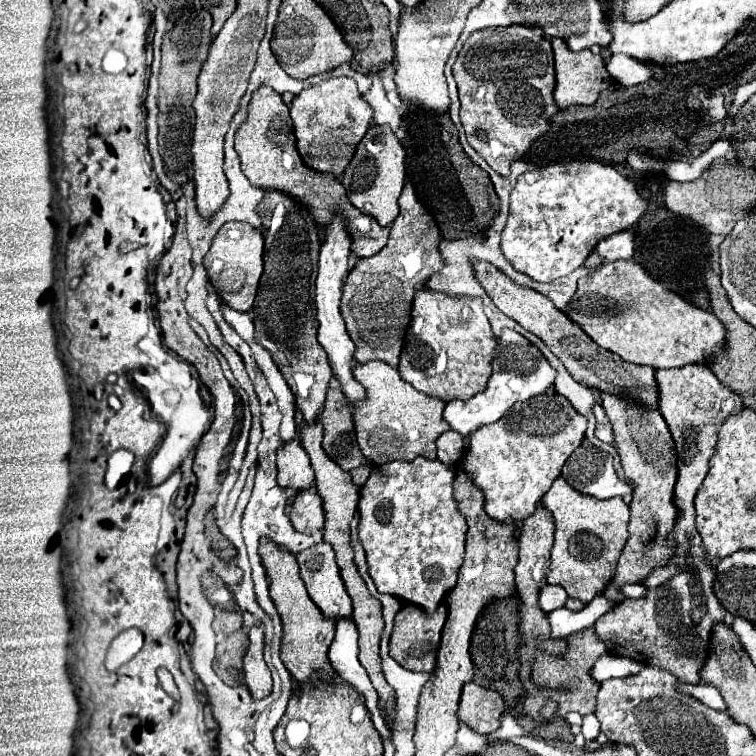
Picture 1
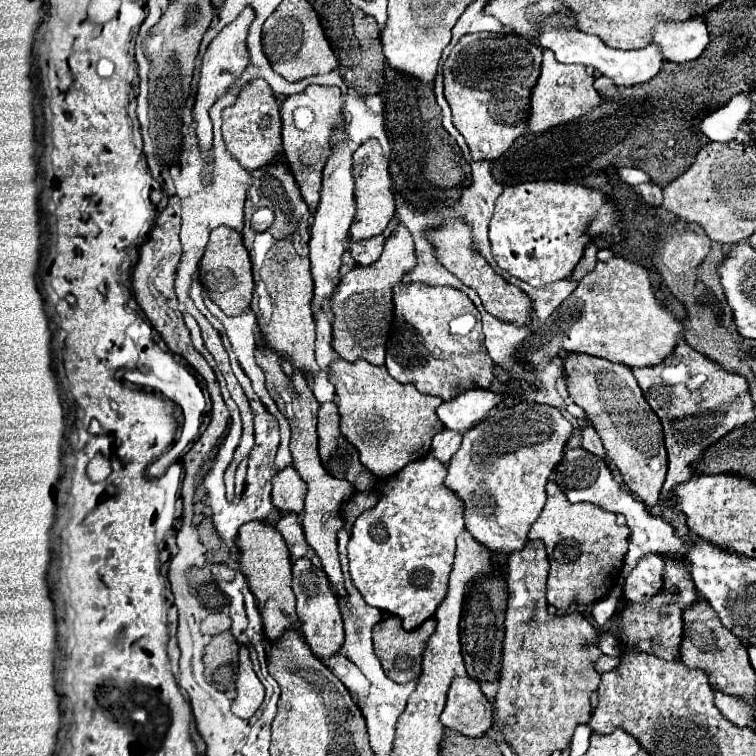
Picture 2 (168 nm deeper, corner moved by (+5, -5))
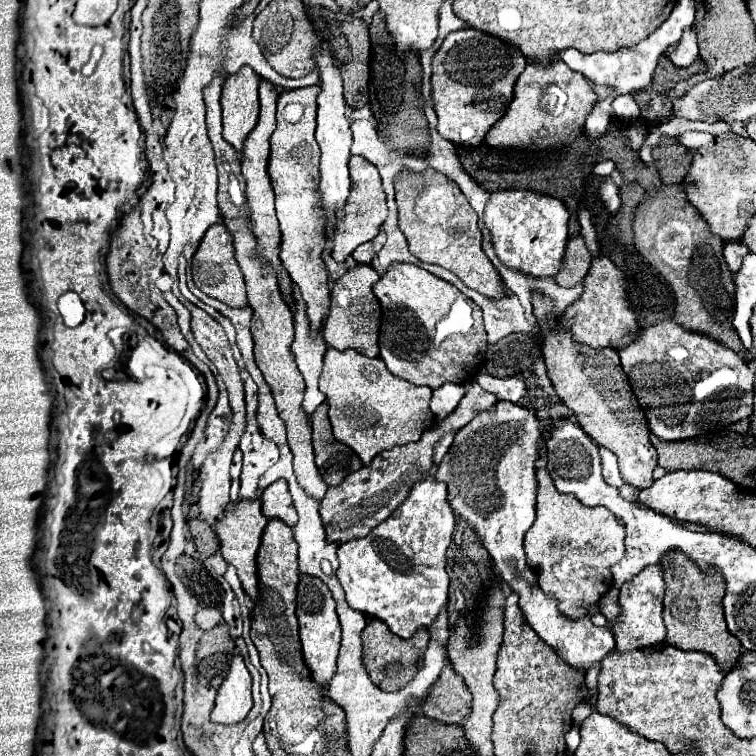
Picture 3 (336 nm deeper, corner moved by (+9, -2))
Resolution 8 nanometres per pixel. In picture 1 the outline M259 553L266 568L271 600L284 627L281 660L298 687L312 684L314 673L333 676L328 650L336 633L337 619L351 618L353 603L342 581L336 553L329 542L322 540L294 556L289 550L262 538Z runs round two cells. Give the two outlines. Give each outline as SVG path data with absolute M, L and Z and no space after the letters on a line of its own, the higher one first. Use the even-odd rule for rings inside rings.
M262 538L259 553L263 566L266 568L269 581L271 600L277 608L284 627L282 637L281 660L292 675L298 687L312 684L314 673L324 673L333 676L335 671L330 665L328 650L336 633L337 619L327 617L310 598L304 581L299 576L297 557L289 550L279 549L279 546Z
M322 540L312 544L305 550L301 550L297 554L297 562L299 565L299 576L304 581L306 591L308 591L314 604L318 606L318 609L322 610L327 617L352 619L353 603L342 581L340 568L338 563L336 563L336 553L334 553L330 543Z

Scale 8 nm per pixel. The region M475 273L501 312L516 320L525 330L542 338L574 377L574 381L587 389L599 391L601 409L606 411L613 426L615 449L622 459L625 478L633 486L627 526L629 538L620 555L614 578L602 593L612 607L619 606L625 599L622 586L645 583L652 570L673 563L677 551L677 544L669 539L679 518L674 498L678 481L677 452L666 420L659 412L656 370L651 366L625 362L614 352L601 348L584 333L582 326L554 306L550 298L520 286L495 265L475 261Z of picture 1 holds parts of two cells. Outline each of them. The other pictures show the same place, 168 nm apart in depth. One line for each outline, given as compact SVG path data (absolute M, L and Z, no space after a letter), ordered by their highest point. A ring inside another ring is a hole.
M475 261L475 273L496 307L506 316L516 320L525 330L542 338L545 345L562 361L566 370L574 377L574 381L587 389L635 402L649 410L659 410L660 394L654 368L625 362L614 352L601 348L584 333L582 326L577 325L564 311L554 306L550 298L530 288L520 286L498 270L495 265Z
M599 393L601 409L612 423L615 449L622 459L625 478L633 486L629 505L629 538L620 555L616 573L602 595L612 607L625 599L622 586L645 583L652 570L669 566L675 558L677 544L669 539L679 518L674 489L678 481L677 452L672 434L659 410L649 410L632 401Z

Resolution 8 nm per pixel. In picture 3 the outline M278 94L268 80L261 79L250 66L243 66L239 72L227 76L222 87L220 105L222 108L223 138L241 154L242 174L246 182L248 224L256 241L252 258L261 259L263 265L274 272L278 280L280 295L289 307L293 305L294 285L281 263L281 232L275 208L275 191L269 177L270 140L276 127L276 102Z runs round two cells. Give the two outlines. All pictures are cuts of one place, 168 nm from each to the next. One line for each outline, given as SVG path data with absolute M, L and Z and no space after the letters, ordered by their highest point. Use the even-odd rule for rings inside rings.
M243 66L239 72L227 76L222 87L223 138L240 154L243 153L245 140L259 120L261 80L253 68Z
M262 79L259 84L259 102L260 112L257 126L250 132L247 140L244 143L244 150L241 153L242 159L242 174L246 182L246 197L248 208L248 224L250 225L251 233L256 241L256 246L252 251L252 258L261 259L263 265L270 268L274 272L278 280L278 288L280 295L289 307L293 305L293 289L294 285L289 277L283 264L281 263L280 243L281 232L279 231L279 222L275 208L275 191L273 183L269 177L269 155L270 155L270 140L273 131L276 127L276 102L278 94L275 92L275 87L268 80Z

